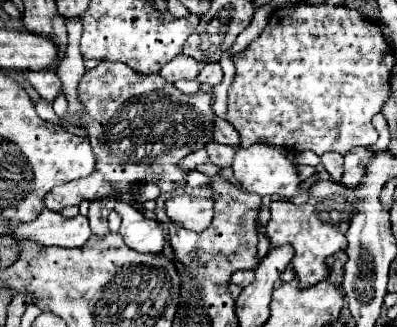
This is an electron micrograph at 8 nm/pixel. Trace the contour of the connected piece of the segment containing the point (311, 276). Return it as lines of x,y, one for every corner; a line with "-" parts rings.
317,181
313,183
313,187
309,189
309,199
303,205
293,205
289,201
273,201
271,203
271,221
265,227
265,235
271,241
271,247
279,247
283,243
293,245
293,259
291,259
291,267
297,275
299,281
299,289
307,289
323,279
327,279
329,275
329,267
325,265
325,259
341,249
347,247
347,239
345,239
345,231
349,227
349,219
353,215
357,207
357,197
355,197
355,189
349,187
341,187
341,183
333,183
333,181

